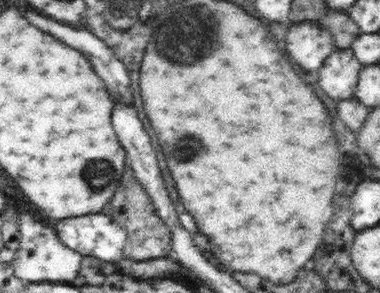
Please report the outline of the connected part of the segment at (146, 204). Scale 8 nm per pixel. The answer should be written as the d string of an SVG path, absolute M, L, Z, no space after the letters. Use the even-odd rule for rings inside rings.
M125 167L117 189L104 205L102 212L109 214L113 220L125 228L127 241L124 257L132 260L150 260L154 257L165 258L172 249L172 229L165 224L160 214L157 213L152 197L149 196L141 182L137 181L137 177L135 177L131 167Z

